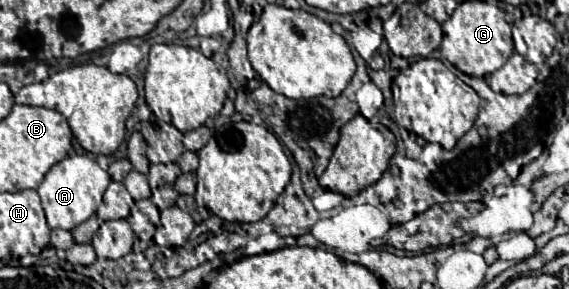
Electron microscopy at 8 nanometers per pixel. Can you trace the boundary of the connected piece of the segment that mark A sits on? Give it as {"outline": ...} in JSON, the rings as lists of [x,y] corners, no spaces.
{"outline":[[[67,155],[63,161],[55,163],[43,183],[37,187],[37,193],[43,201],[43,209],[47,215],[47,223],[53,229],[73,229],[79,223],[87,221],[97,211],[97,201],[93,197],[93,189],[107,189],[111,177],[103,171],[93,157],[87,155]]]}

